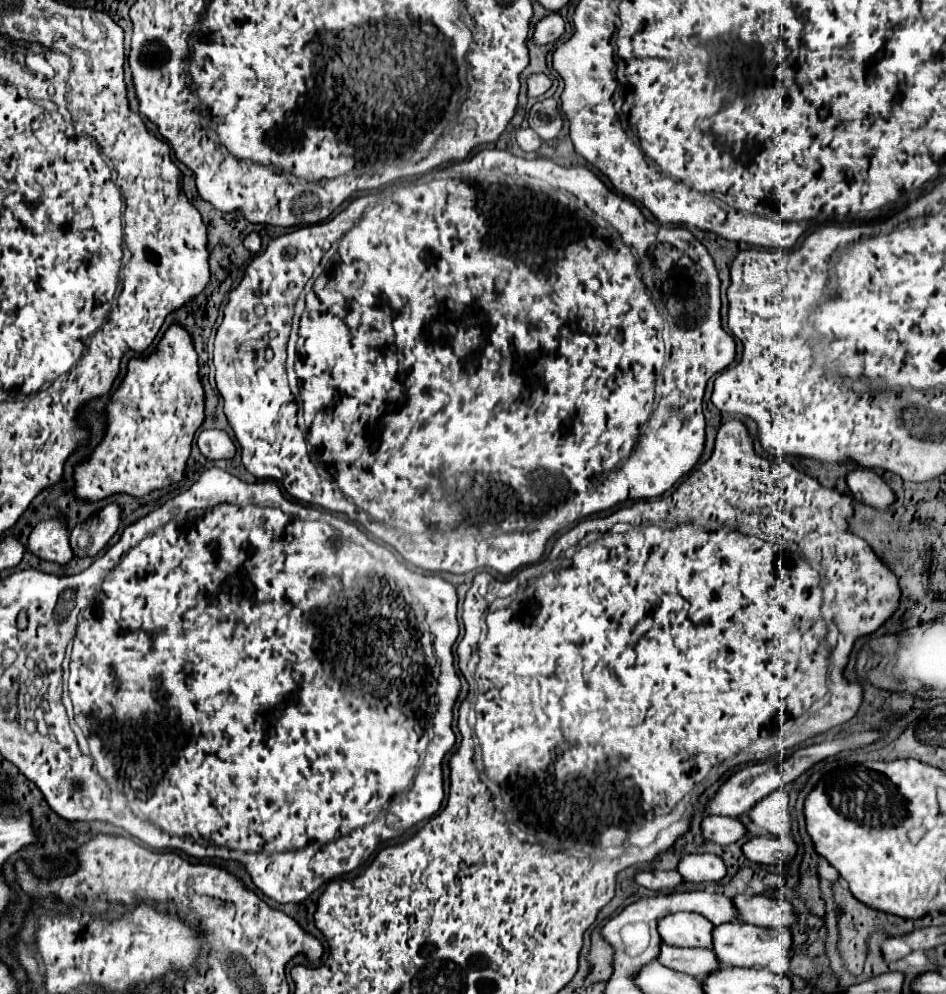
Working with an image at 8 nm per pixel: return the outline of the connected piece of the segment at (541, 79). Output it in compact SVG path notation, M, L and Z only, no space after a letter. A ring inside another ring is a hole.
M532 74L526 80L526 84L528 84L528 96L538 98L538 96L542 96L552 86L552 80L546 74Z

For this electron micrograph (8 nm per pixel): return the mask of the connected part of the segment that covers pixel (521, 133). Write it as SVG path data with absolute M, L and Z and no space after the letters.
M518 128L516 130L516 142L518 142L518 146L522 148L522 150L526 150L526 152L534 152L538 146L540 146L540 136L534 132L534 130L530 130L530 128Z

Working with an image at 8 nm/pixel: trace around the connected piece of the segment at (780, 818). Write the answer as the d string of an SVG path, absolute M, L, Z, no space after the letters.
M776 790L764 800L752 806L748 812L750 820L770 832L772 836L790 836L790 814L788 814L788 796L784 790Z

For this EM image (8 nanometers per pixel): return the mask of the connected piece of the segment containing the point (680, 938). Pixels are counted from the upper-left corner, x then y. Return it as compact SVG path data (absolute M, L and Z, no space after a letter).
M676 912L672 916L664 916L658 924L658 932L664 942L672 946L700 946L710 948L712 944L712 922L700 914Z

